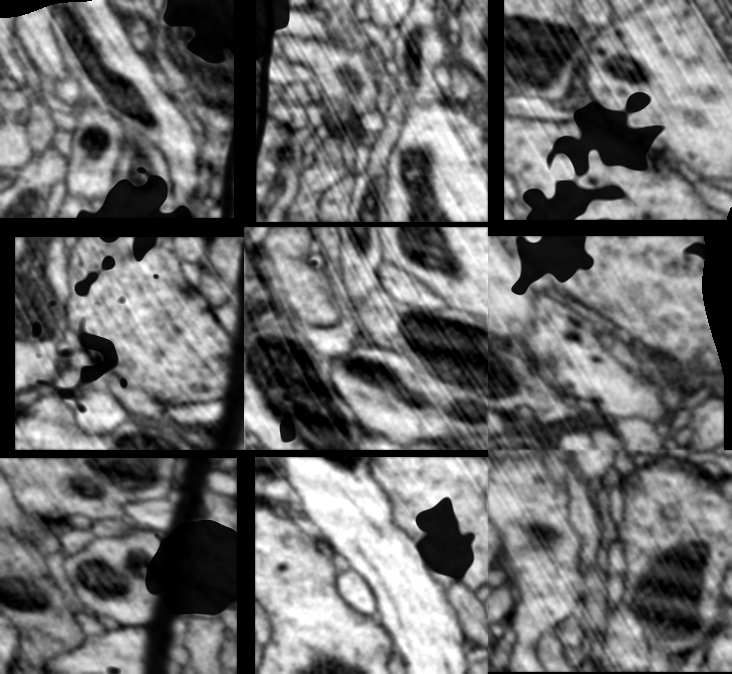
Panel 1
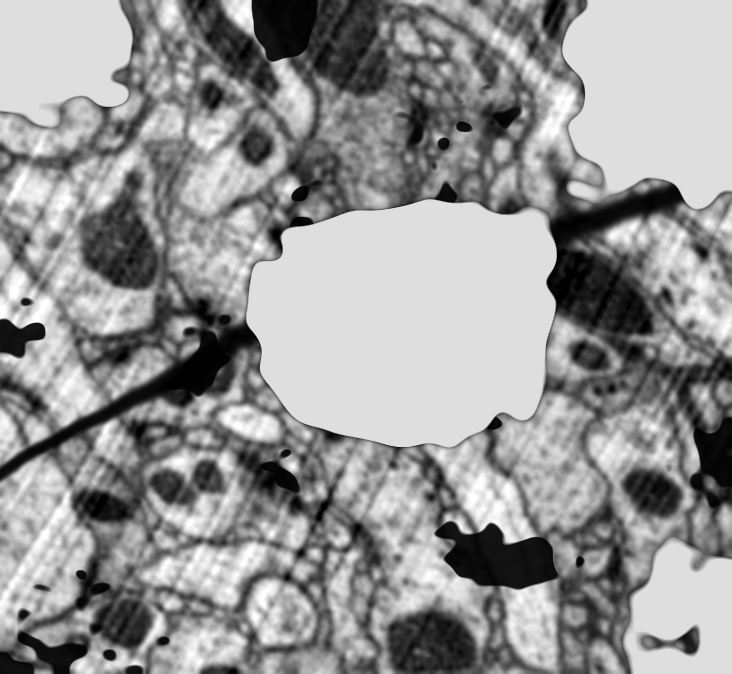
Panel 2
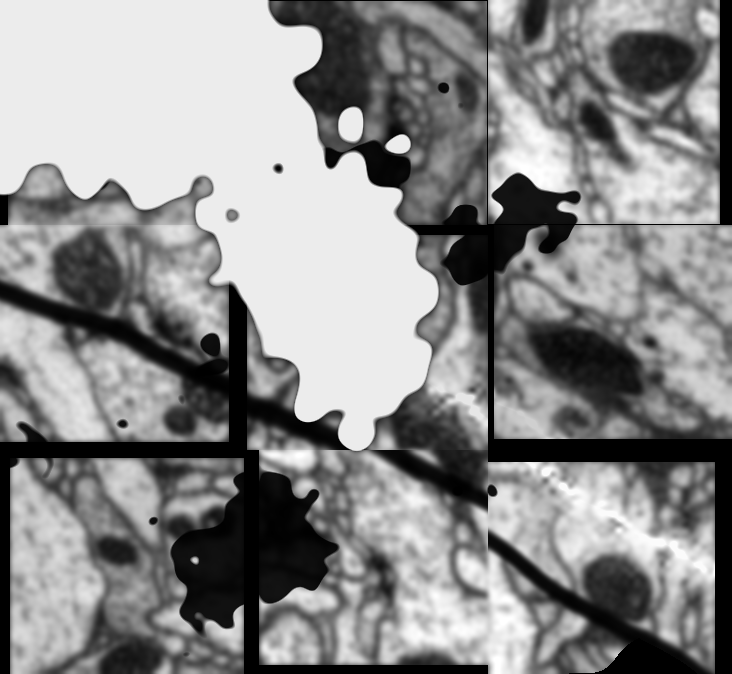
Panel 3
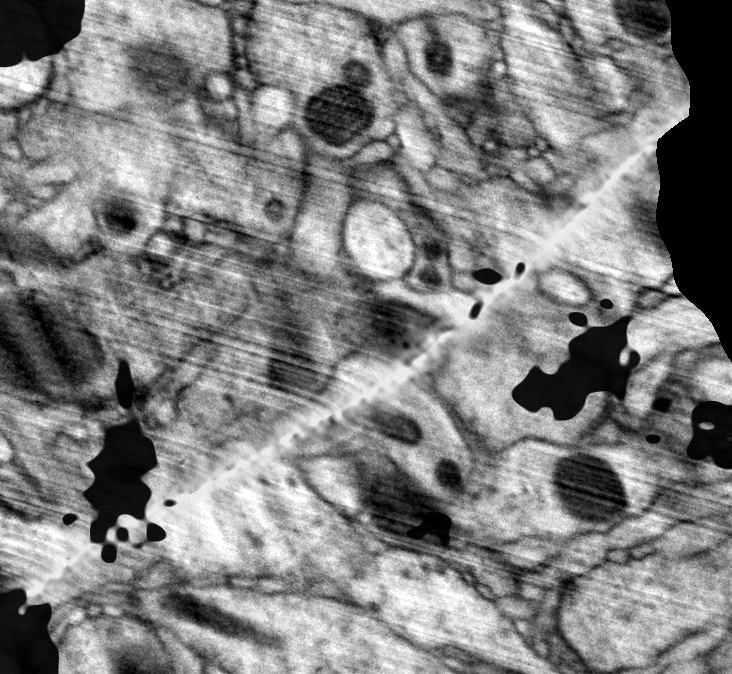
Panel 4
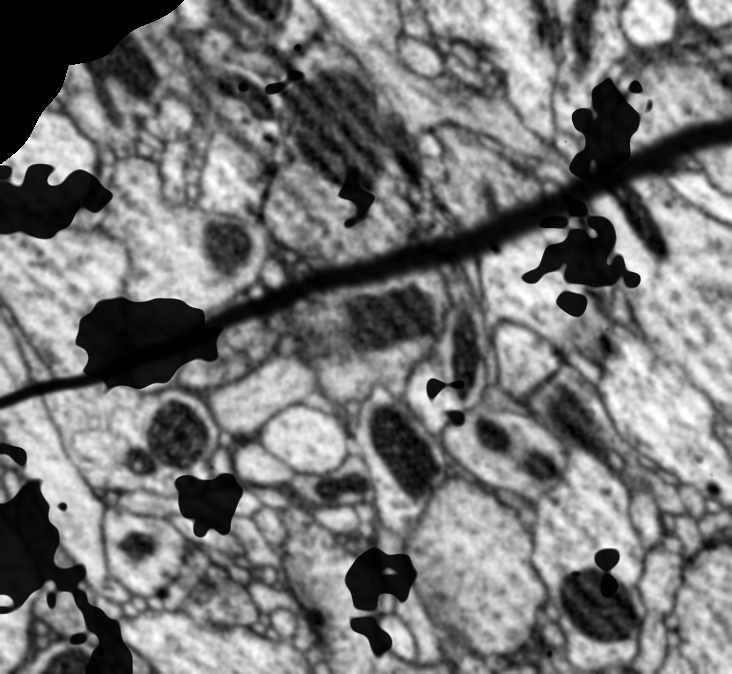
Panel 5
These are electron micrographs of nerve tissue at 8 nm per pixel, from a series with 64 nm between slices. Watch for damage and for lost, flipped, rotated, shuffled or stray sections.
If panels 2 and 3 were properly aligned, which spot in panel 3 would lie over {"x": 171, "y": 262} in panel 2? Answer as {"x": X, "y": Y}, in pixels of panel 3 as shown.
{"x": 138, "y": 285}

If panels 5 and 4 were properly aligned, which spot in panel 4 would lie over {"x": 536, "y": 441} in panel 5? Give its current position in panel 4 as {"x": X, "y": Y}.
{"x": 421, "y": 472}

